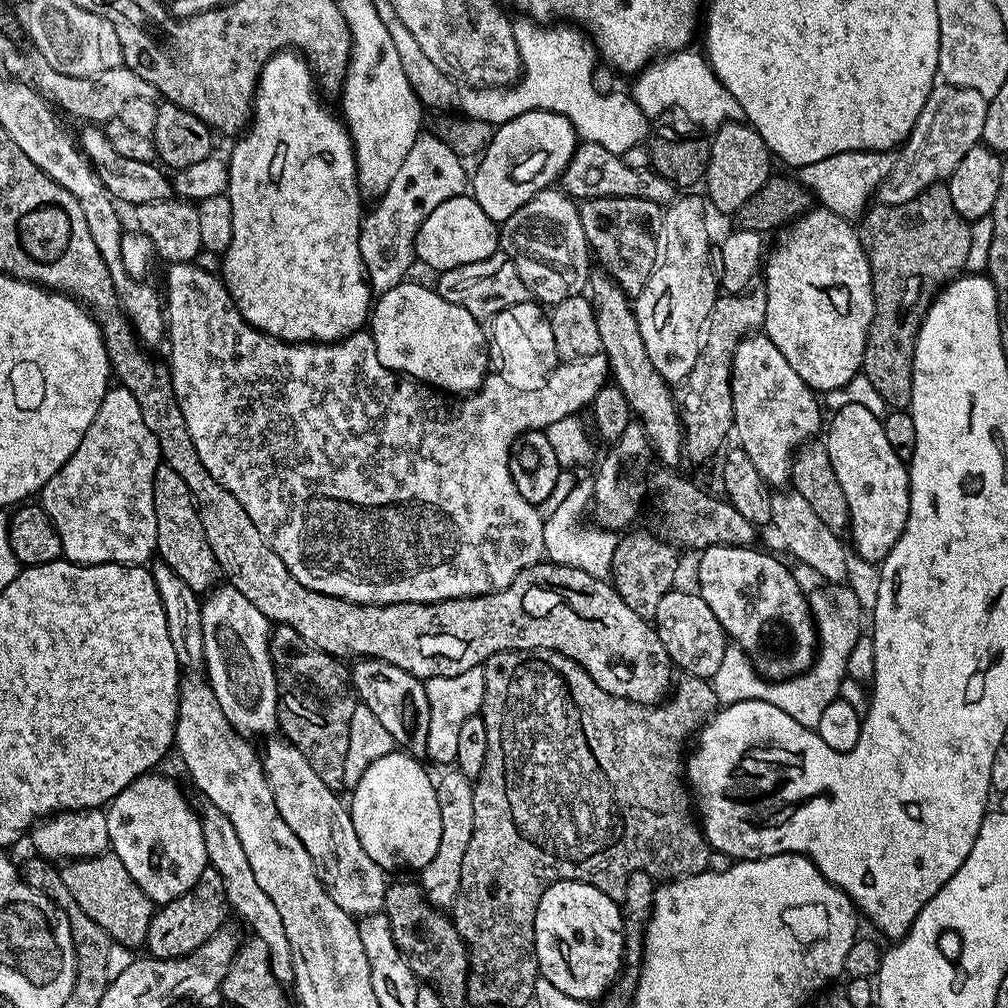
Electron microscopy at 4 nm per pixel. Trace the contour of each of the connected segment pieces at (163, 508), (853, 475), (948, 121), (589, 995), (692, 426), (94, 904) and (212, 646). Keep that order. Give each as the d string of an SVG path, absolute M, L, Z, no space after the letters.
M163 462L158 465L154 474L154 518L155 555L170 566L174 574L178 574L178 578L182 578L186 586L190 586L190 590L197 594L207 593L218 580L214 550L210 550L210 542L206 542L206 530L202 530L202 518L198 518L196 513L196 503L190 494L190 486L186 486L181 475Z
M848 405L831 413L832 425L828 428L826 443L834 474L838 474L838 486L846 493L846 502L850 506L850 537L856 552L864 560L882 562L890 554L894 542L898 542L904 533L910 510L910 493L908 492L908 470L905 461L894 454L890 441L886 438L882 420L870 414L864 406Z
M937 83L918 114L918 122L902 147L896 152L890 174L880 183L878 200L882 204L910 202L931 184L947 181L948 175L962 162L966 150L981 143L982 125L986 123L988 100L978 90L966 90L962 86Z
M555 880L538 902L534 938L539 975L570 998L596 1002L624 961L624 914L617 901L586 880Z
M752 286L743 292L717 295L710 310L710 318L700 337L698 362L684 379L683 387L696 388L679 397L678 411L684 434L686 456L692 460L708 460L712 452L725 447L724 439L730 436L732 423L732 352L745 336L755 333L766 318L766 294L763 287Z
M109 850L100 856L88 856L85 860L67 861L60 868L60 877L62 882L66 882L66 890L74 894L78 906L82 906L82 910L90 914L90 918L94 918L102 930L106 930L109 940L117 945L125 944L128 948L144 944L154 905L138 882L130 878L130 870L122 866L122 858L118 858L115 852Z
M216 586L203 597L202 642L204 643L204 668L206 682L222 706L222 714L241 734L248 732L272 732L278 728L280 691L276 671L270 658L270 621L250 602L250 598L238 594L231 586Z

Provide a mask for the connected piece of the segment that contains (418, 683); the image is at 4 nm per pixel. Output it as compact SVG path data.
M357 659L350 668L352 687L359 703L370 708L382 722L393 745L417 757L427 757L426 734L430 730L430 702L426 702L424 681L385 660Z

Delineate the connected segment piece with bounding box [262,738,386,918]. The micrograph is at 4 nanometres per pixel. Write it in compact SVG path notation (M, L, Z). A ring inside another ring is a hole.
M282 738L269 742L262 763L272 800L287 826L306 846L311 864L330 898L353 918L377 915L384 908L386 873L362 850L362 842L358 842L358 834L354 834L349 805L336 797L339 796L337 789L326 786L305 756Z

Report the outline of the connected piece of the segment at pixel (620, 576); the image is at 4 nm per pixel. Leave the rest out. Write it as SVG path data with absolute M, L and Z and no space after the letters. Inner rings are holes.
M621 537L614 550L612 558L612 572L610 575L612 585L618 590L619 596L636 614L644 620L651 621L655 619L657 608L662 598L673 589L673 584L678 572L677 551L657 537L648 538L625 538Z

